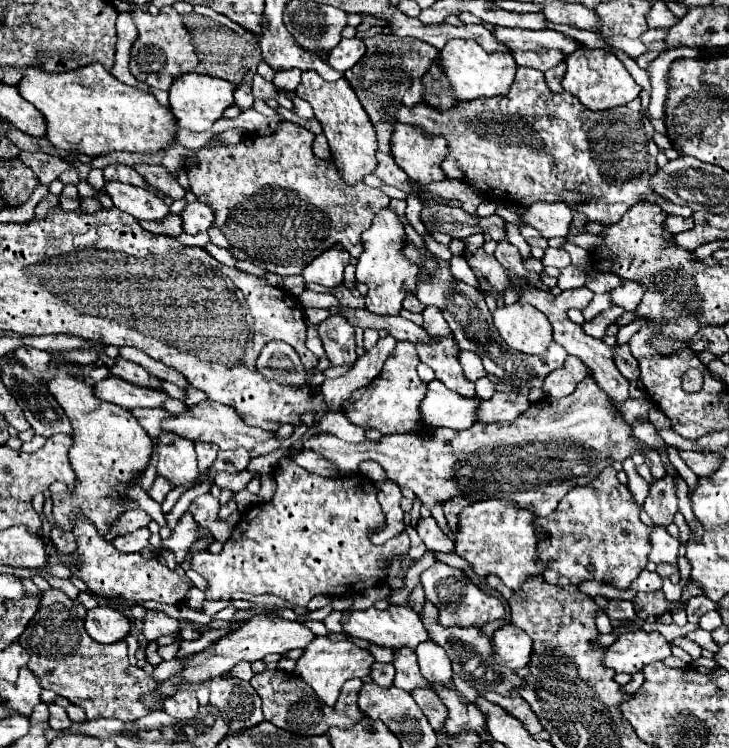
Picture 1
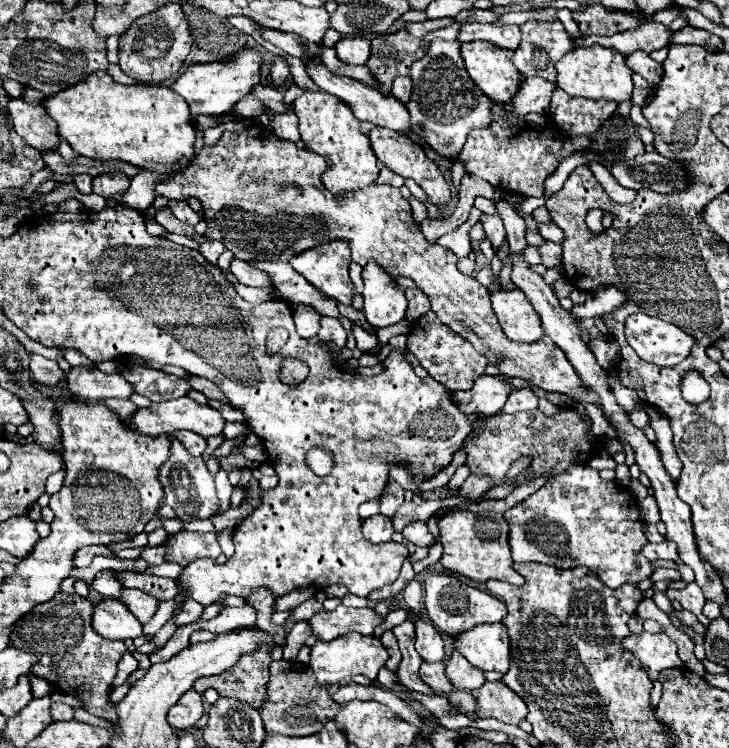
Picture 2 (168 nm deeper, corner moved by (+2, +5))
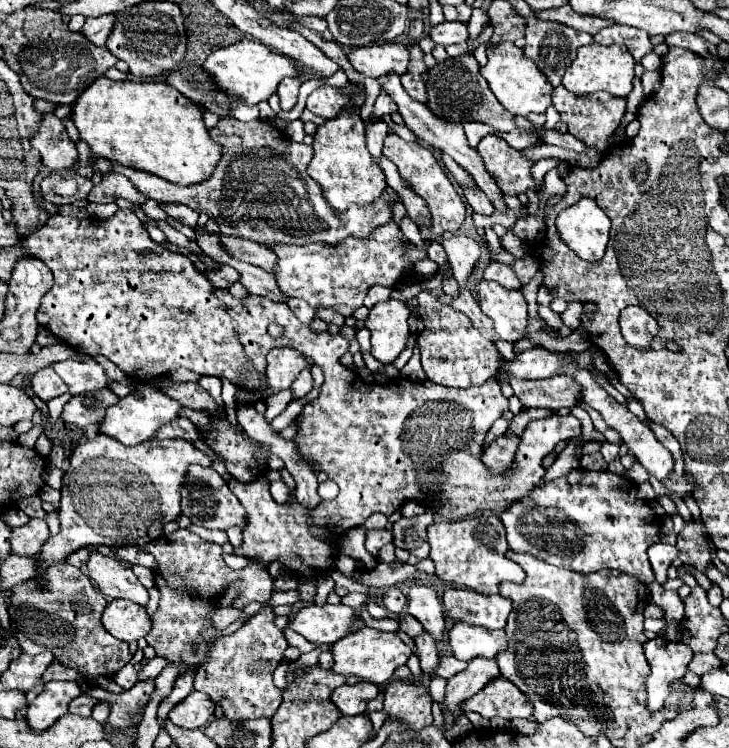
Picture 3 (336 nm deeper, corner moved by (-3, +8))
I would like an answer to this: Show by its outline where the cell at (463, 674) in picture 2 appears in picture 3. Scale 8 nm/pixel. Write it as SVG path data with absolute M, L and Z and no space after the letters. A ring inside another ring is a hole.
M433 677L429 684L430 695L434 701L439 702L440 708L443 710L444 690L447 686L447 681L441 677Z

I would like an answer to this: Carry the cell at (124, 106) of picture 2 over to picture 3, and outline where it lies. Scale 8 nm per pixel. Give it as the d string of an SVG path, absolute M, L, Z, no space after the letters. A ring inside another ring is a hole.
M101 76L73 102L71 120L77 126L81 140L87 142L89 148L93 148L93 154L99 158L151 172L181 186L191 186L207 180L221 158L221 146L211 140L199 106L189 102L189 98L165 82L113 82L107 76Z

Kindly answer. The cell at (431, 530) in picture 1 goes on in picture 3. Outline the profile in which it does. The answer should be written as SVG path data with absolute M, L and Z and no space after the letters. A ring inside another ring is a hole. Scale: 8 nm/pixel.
M433 512L431 514L419 514L413 518L401 518L393 524L393 544L397 548L409 550L411 554L419 558L429 556L429 542L427 542L427 526L433 524Z

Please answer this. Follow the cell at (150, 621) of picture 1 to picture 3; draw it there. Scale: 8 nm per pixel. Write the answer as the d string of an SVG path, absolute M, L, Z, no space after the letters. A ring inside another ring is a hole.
M93 552L87 562L87 572L97 582L99 590L109 598L125 598L139 606L149 602L147 588L137 580L131 568L119 566L113 558Z

